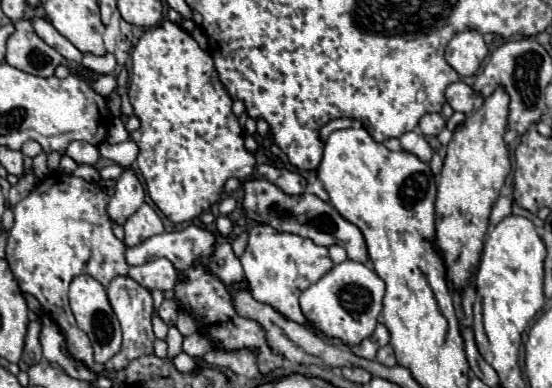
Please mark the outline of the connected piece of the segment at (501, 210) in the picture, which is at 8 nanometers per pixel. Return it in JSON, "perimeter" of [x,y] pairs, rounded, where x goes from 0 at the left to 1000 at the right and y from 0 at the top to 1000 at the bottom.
{"perimeter":[[[909,503],[899,528],[891,534],[891,554],[888,554],[888,580],[899,580],[906,564],[920,559],[928,549],[928,503]]]}

